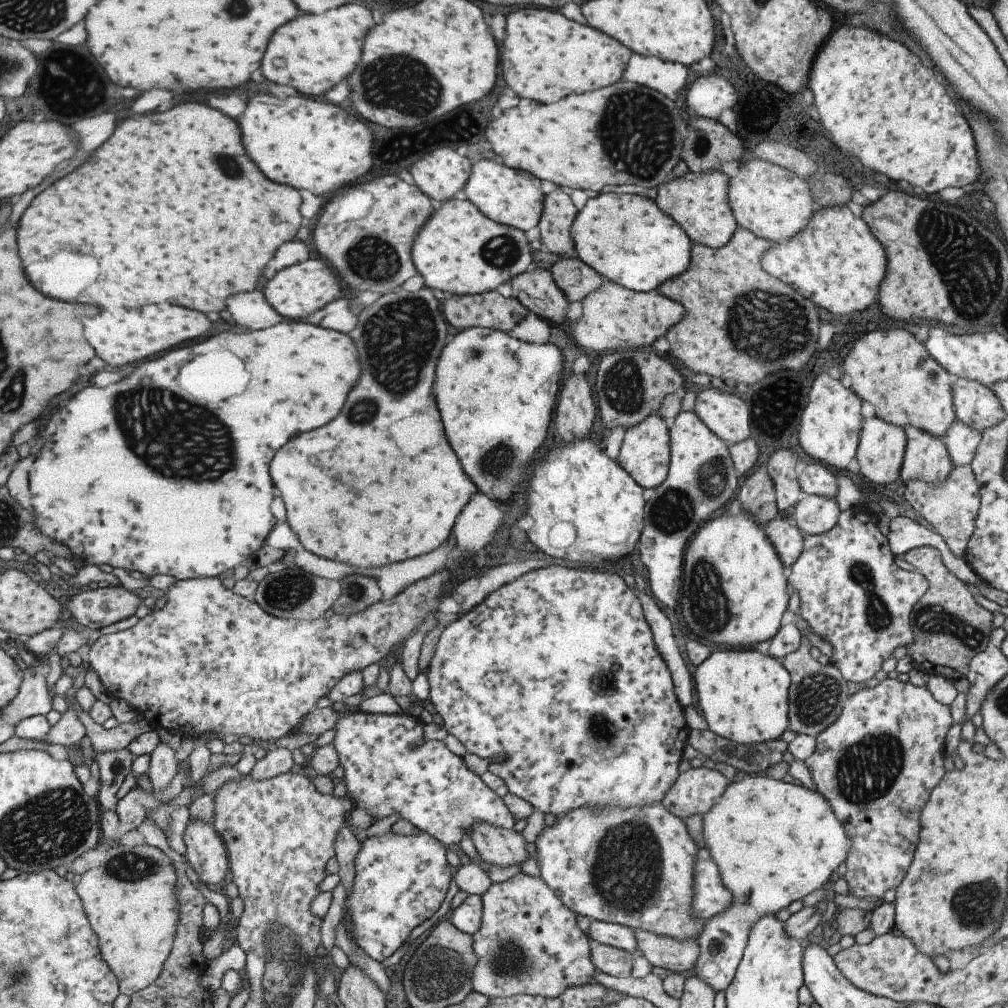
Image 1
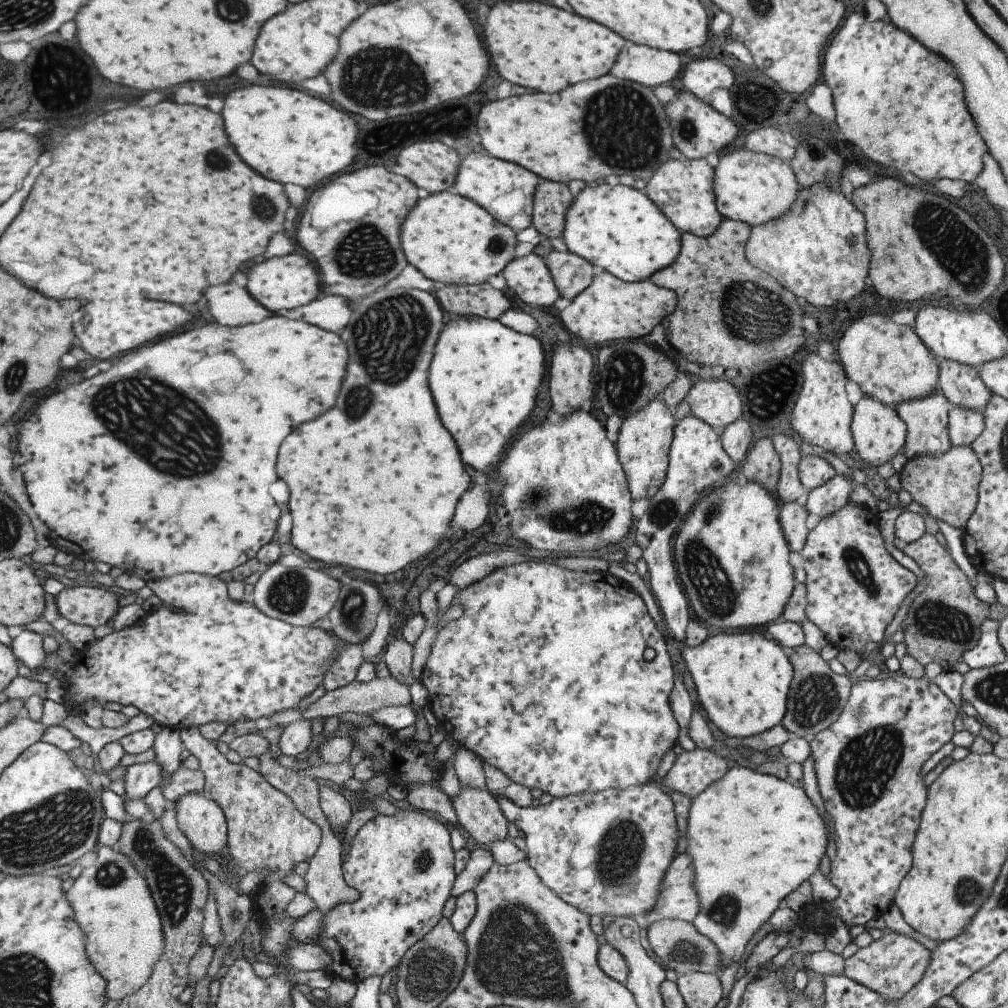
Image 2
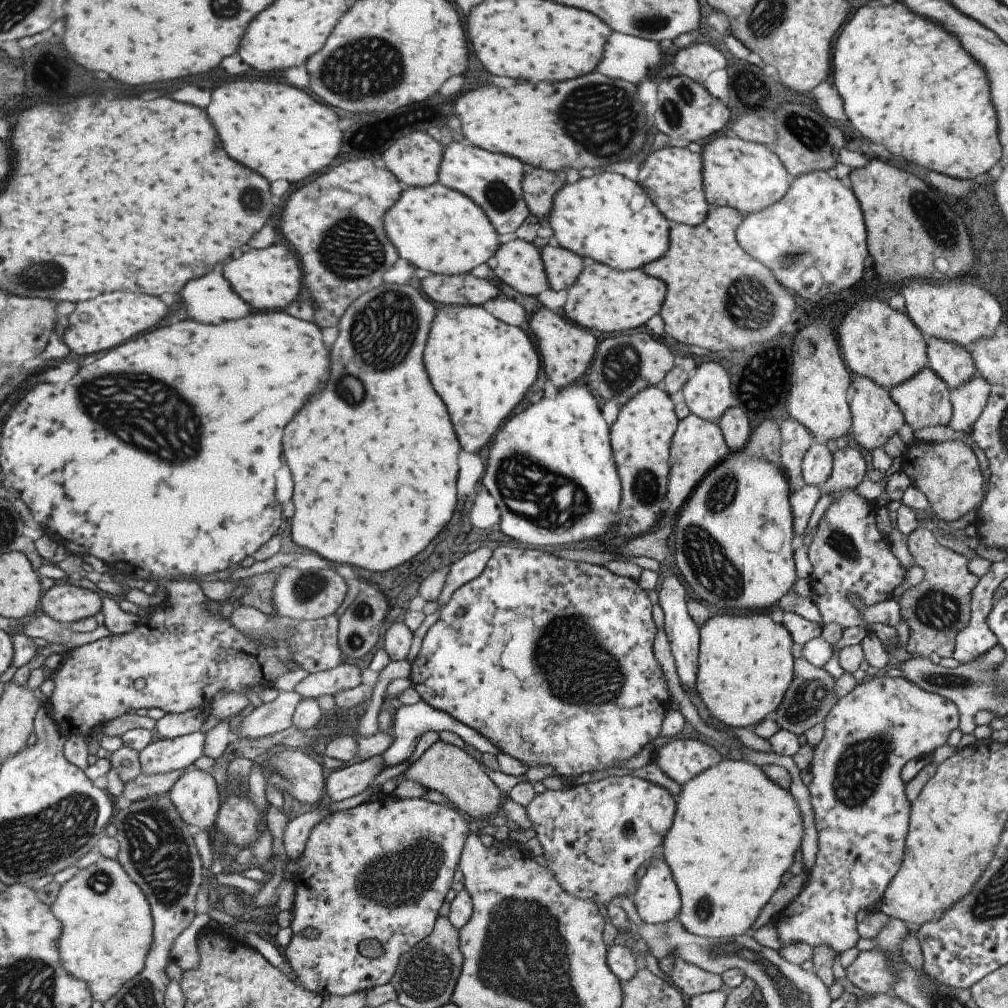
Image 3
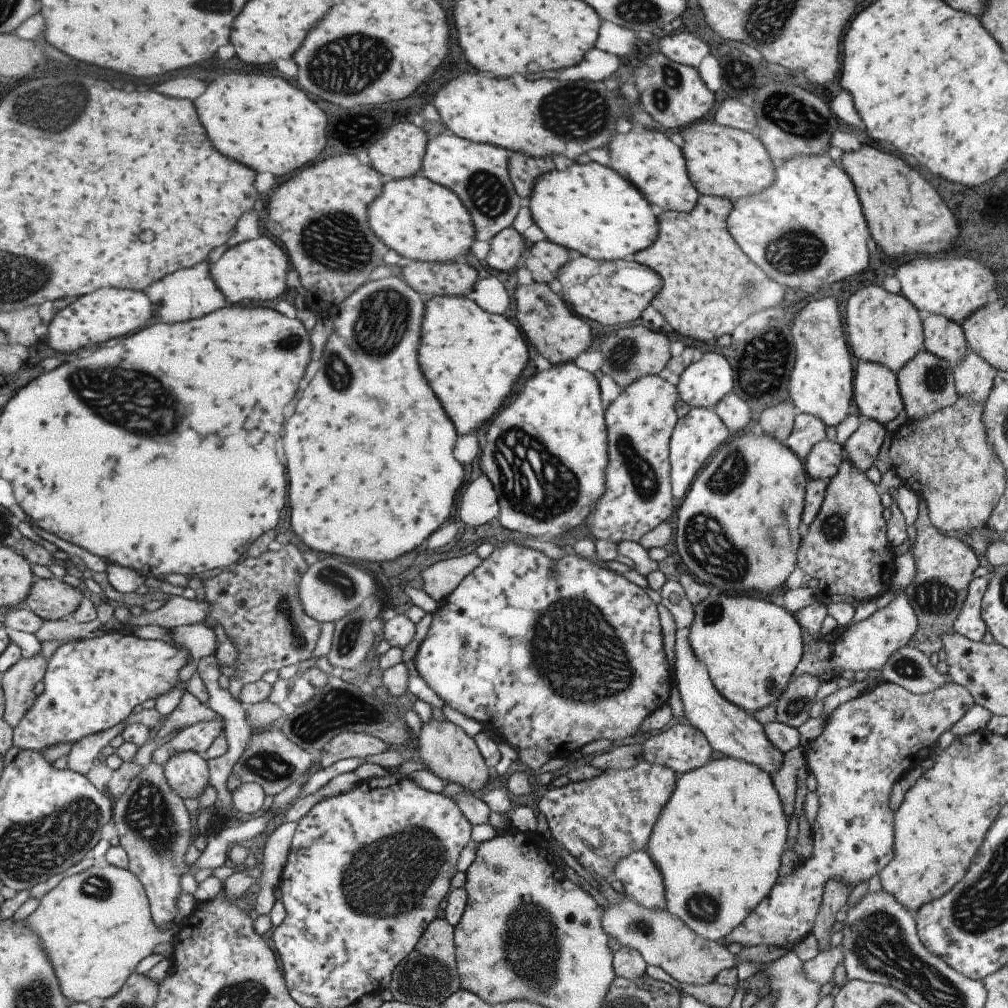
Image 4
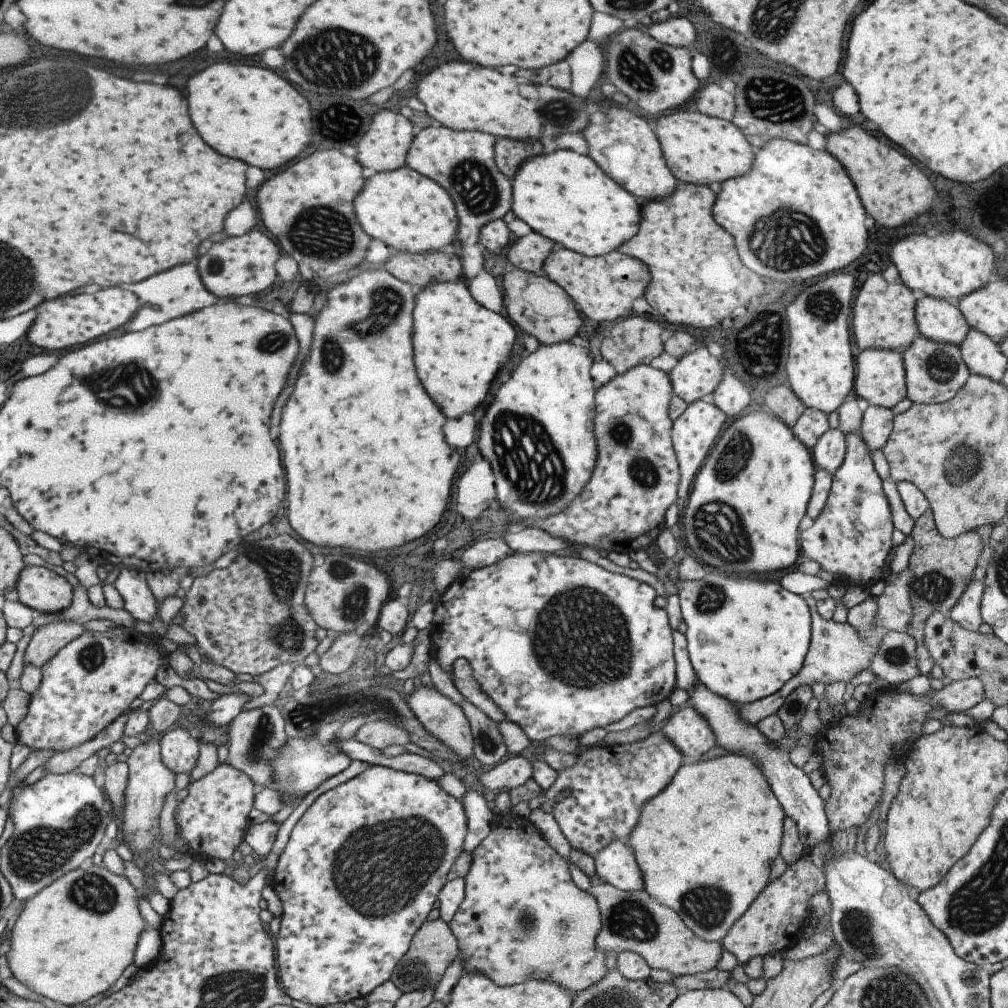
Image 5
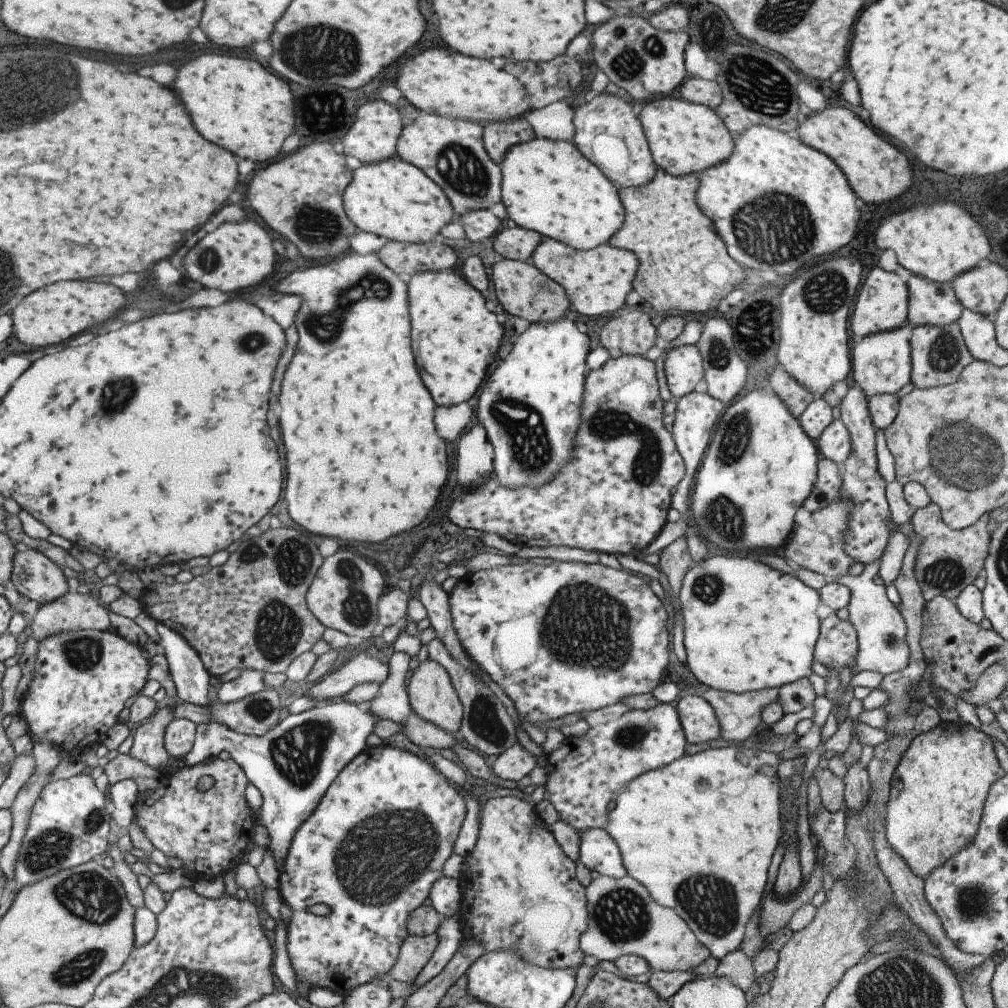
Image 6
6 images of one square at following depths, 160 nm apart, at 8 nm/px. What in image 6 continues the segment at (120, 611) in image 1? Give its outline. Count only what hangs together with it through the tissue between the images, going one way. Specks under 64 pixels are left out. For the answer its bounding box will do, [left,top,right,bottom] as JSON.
[12,547,69,606]

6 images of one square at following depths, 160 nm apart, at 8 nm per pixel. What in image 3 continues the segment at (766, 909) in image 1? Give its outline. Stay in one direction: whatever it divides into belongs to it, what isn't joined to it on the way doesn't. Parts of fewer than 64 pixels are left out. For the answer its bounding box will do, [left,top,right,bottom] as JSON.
[659,759,804,939]

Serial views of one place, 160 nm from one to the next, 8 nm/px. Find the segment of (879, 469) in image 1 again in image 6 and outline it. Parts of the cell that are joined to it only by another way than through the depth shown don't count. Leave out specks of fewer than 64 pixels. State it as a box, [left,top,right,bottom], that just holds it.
[850,324,911,398]

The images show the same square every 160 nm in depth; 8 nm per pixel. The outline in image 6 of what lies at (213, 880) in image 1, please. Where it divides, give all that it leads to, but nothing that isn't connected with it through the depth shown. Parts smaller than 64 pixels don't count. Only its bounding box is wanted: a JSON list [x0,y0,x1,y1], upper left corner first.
[164,718,196,760]

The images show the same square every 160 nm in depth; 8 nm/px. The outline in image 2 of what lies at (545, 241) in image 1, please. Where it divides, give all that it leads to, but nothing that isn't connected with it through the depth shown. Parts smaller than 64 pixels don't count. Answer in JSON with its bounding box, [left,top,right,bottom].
[532,180,574,237]

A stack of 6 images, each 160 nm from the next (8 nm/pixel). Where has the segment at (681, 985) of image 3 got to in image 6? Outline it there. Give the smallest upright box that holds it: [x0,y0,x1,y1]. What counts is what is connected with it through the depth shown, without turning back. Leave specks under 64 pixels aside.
[577,875,710,971]

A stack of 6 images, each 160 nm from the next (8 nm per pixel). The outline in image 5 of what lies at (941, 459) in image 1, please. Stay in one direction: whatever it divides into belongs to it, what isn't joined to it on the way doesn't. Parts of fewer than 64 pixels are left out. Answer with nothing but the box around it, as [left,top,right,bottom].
[902,336,967,404]

